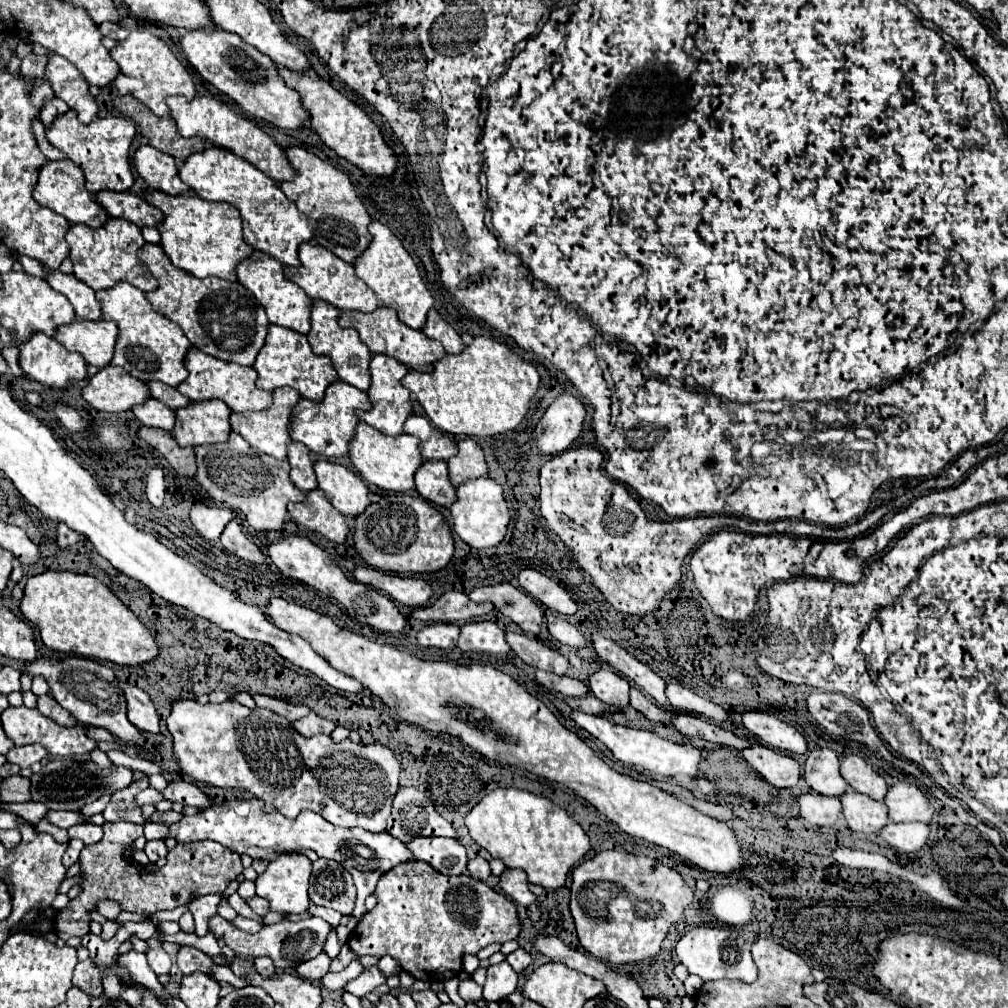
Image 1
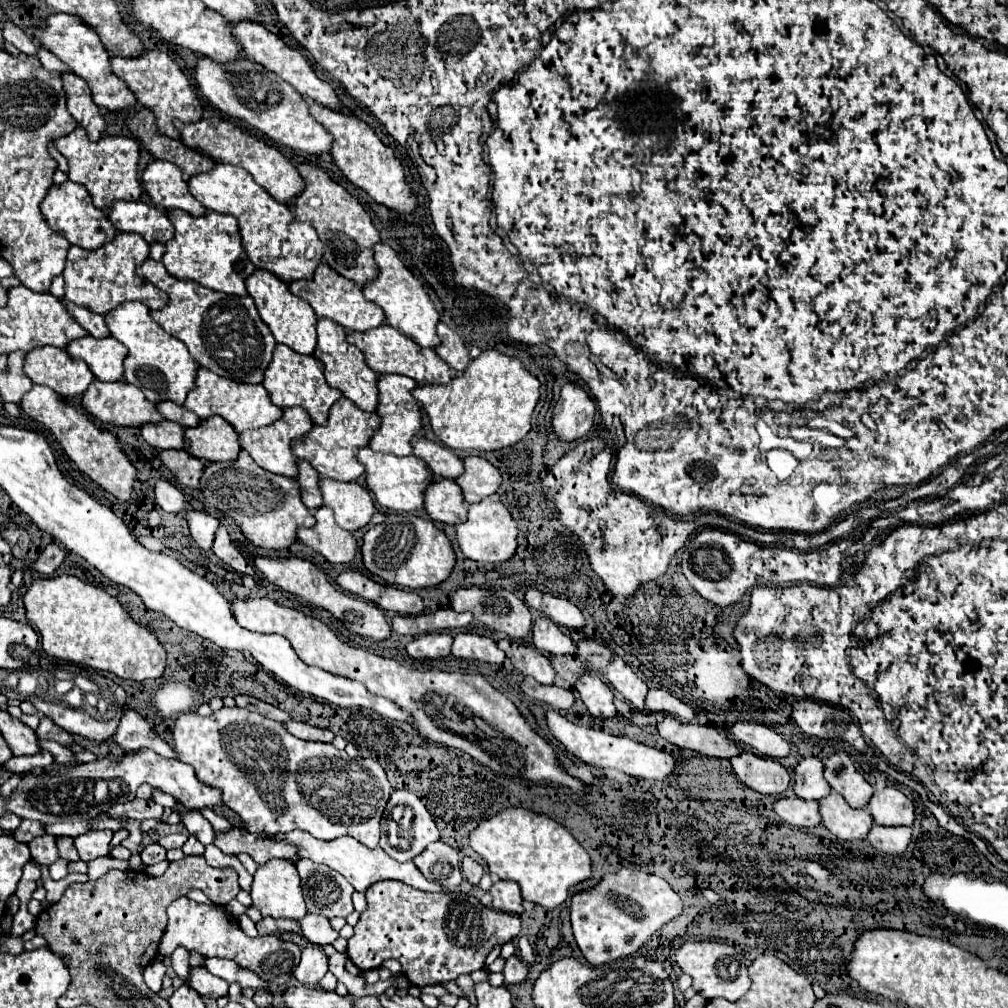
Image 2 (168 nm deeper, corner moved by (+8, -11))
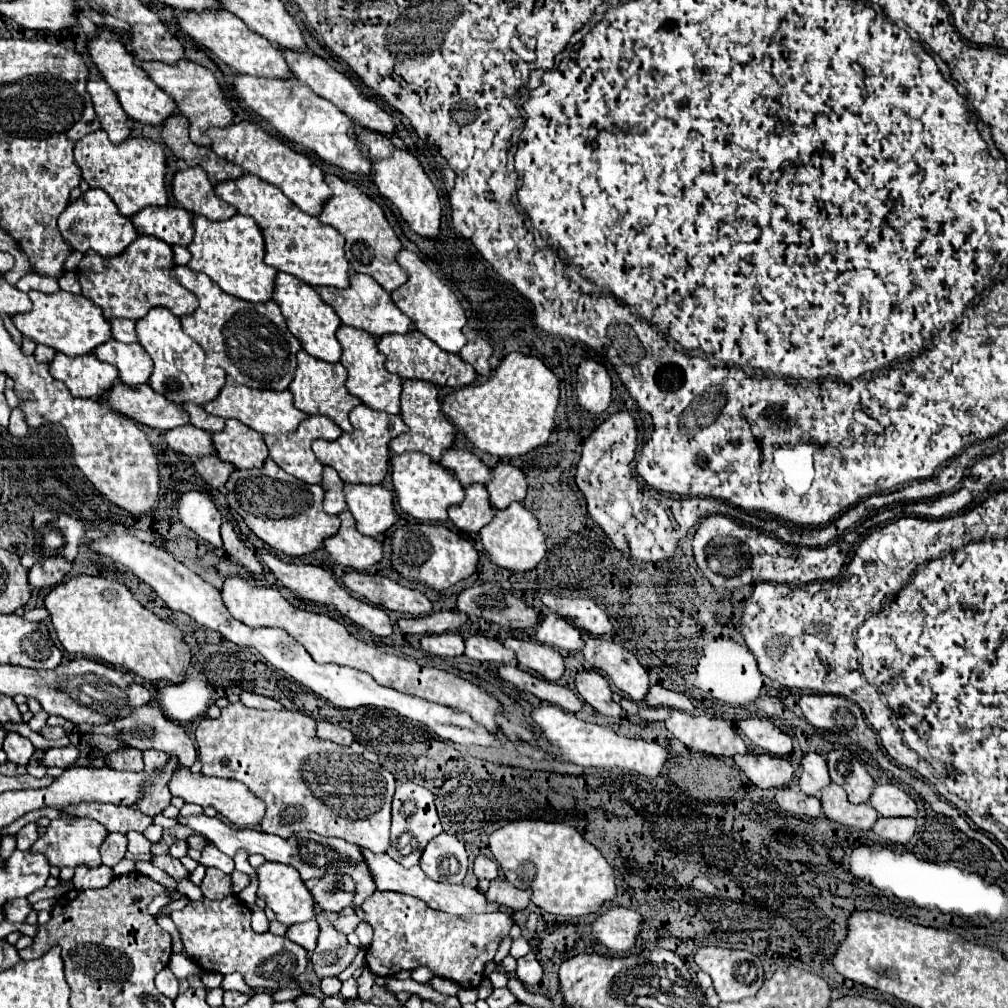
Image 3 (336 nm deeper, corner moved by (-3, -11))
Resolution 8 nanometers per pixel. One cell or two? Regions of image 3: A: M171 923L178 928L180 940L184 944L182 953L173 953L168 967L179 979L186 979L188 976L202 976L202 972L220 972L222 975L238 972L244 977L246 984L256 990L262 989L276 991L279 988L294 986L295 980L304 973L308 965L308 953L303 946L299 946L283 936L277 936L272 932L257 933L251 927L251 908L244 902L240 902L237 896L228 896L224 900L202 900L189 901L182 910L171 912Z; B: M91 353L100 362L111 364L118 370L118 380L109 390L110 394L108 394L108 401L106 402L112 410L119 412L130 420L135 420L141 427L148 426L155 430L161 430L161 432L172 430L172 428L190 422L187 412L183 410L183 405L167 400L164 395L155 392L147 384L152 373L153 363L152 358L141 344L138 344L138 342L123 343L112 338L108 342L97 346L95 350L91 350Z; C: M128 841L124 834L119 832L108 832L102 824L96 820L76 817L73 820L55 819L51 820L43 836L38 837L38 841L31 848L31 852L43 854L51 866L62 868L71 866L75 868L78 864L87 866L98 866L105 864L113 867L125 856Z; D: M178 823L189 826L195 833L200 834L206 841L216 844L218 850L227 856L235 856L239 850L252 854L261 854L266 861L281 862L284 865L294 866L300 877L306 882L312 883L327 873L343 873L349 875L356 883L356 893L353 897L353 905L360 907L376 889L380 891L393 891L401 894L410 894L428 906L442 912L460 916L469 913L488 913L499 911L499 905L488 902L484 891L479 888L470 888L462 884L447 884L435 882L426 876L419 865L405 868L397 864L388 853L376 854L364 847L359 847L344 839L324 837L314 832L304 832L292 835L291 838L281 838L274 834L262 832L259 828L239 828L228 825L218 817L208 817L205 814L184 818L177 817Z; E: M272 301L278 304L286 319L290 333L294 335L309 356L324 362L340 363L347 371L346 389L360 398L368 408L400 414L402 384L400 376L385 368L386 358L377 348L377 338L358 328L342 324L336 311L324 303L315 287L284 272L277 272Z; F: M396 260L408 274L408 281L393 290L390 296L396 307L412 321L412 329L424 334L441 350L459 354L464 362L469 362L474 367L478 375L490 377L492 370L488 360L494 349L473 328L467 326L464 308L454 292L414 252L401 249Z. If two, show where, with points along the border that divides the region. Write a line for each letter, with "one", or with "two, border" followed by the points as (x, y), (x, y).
A: two, border (183, 951), (193, 961), (203, 971)
B: two, border (118, 381), (130, 385), (146, 383)
C: two, border (109, 832), (98, 846), (101, 863)
D: two, border (359, 847), (358, 849), (367, 872), (376, 888)
E: two, border (341, 323), (335, 332), (335, 338), (341, 348), (339, 362)
F: two, border (466, 325), (461, 329), (466, 341), (459, 350), (459, 353)

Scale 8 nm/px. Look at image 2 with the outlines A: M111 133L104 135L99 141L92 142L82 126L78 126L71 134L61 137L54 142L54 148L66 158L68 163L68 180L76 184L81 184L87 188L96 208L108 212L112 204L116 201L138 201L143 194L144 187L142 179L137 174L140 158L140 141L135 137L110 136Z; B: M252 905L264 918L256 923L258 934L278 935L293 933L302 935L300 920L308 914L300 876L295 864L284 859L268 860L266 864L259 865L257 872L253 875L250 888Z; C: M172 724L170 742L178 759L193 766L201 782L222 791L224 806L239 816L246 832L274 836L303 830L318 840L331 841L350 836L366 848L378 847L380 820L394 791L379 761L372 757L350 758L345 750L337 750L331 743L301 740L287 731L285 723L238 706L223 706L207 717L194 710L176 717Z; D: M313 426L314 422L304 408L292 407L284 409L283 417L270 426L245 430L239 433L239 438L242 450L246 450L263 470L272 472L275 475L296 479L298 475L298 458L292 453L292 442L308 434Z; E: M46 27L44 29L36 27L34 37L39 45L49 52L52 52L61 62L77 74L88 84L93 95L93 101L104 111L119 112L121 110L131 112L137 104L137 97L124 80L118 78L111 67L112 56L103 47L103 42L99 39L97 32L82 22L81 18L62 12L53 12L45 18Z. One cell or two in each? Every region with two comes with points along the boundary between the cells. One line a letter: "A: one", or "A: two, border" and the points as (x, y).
A: one
B: two, border (264, 917), (287, 917), (299, 921)
C: one
D: one
E: one

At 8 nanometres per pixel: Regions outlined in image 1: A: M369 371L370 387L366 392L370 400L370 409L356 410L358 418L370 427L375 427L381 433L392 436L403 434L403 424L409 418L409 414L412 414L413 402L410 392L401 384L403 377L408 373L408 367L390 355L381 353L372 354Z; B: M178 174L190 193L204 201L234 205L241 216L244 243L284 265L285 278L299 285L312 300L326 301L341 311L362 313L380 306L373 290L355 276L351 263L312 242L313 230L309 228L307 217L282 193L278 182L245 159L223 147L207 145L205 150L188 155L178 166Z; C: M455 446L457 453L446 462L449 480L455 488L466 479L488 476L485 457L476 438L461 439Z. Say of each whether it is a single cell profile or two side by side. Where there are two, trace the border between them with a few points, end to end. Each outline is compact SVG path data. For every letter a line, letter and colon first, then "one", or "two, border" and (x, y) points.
A: one
B: two, border (311, 242), (305, 241), (298, 247), (297, 258), (299, 263), (296, 266), (284, 266)
C: one

